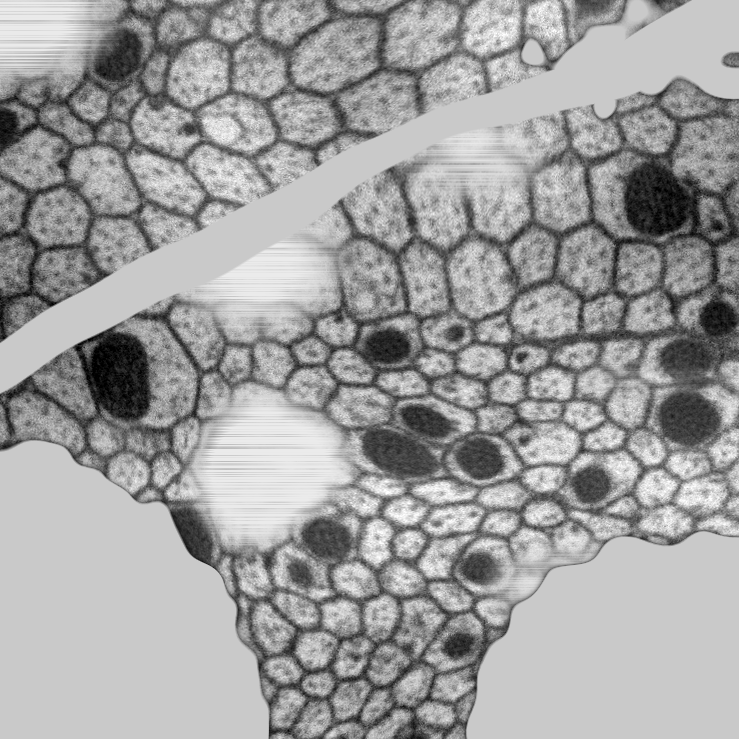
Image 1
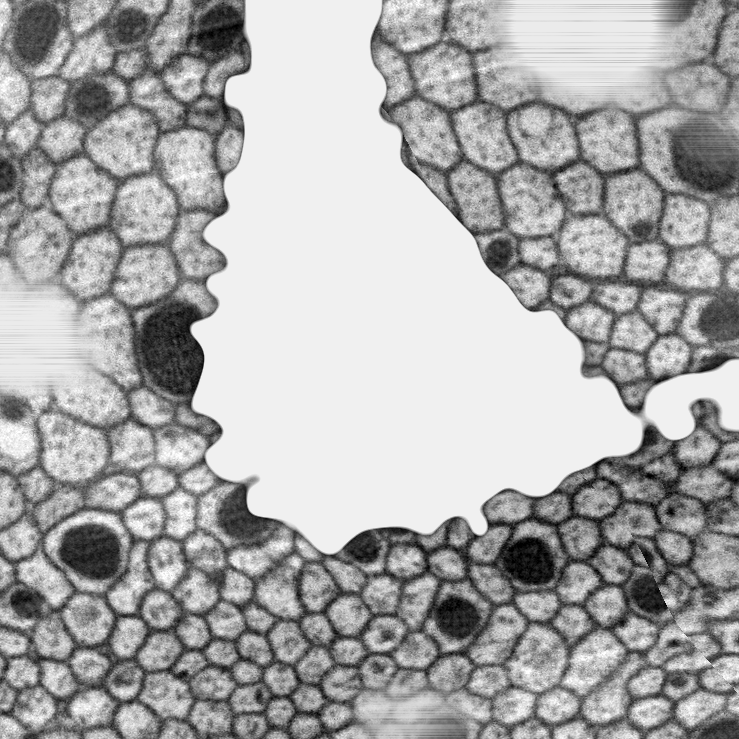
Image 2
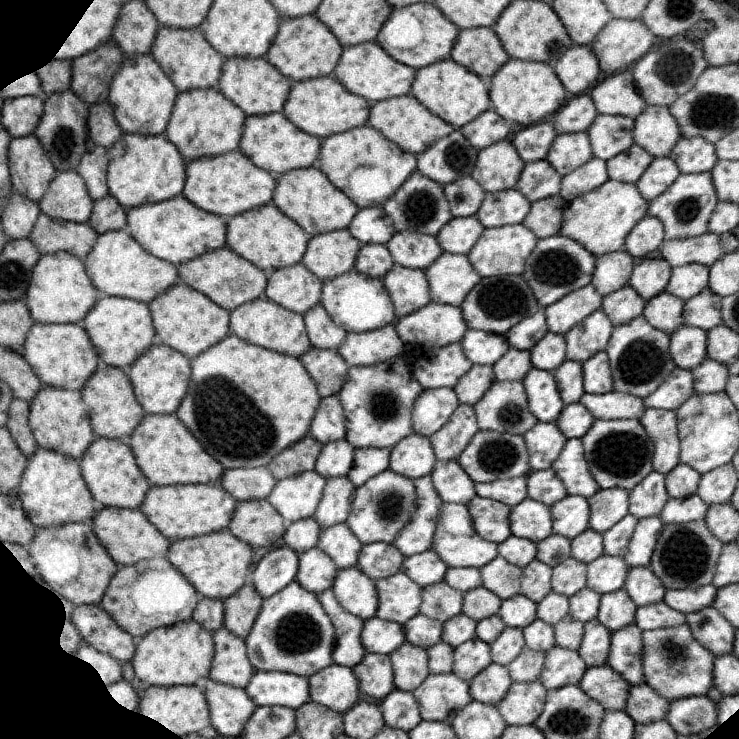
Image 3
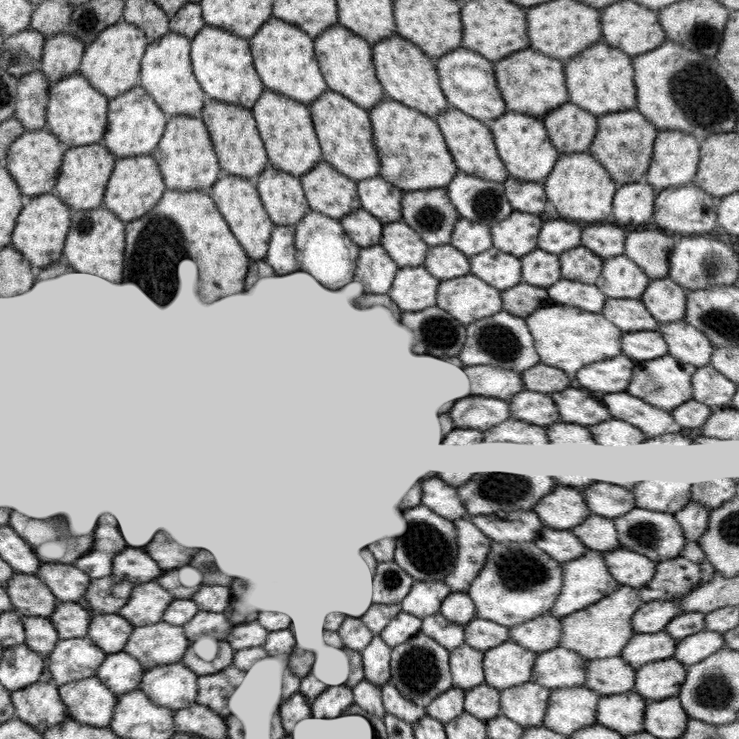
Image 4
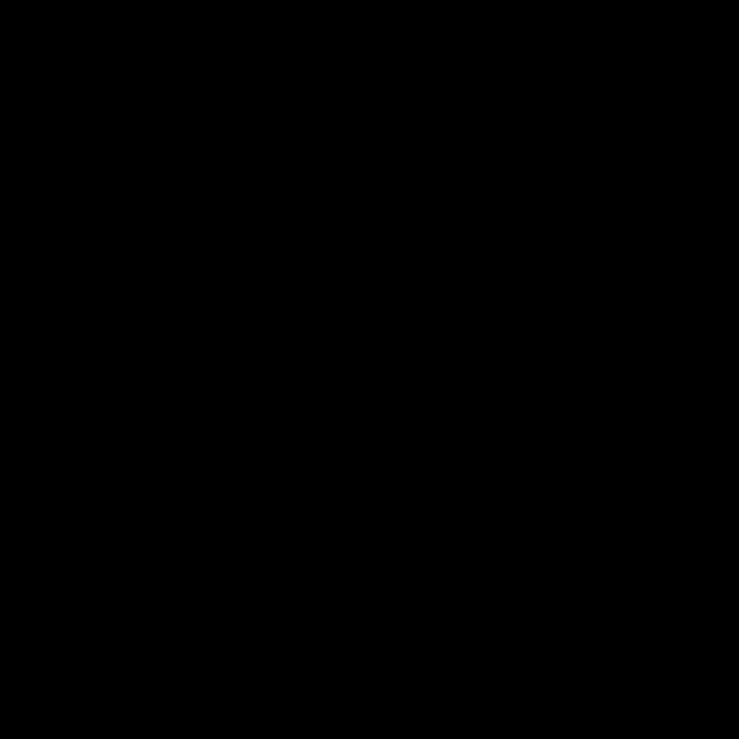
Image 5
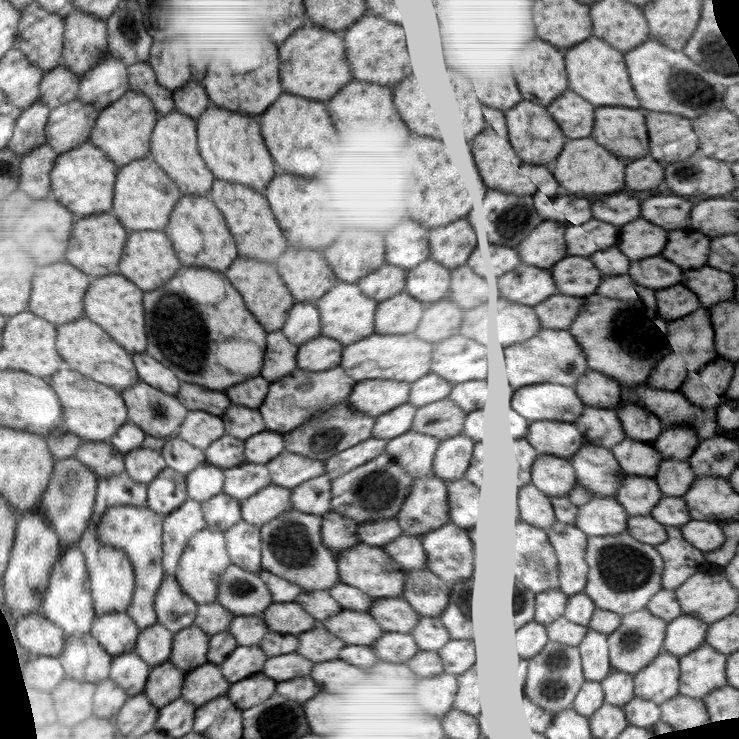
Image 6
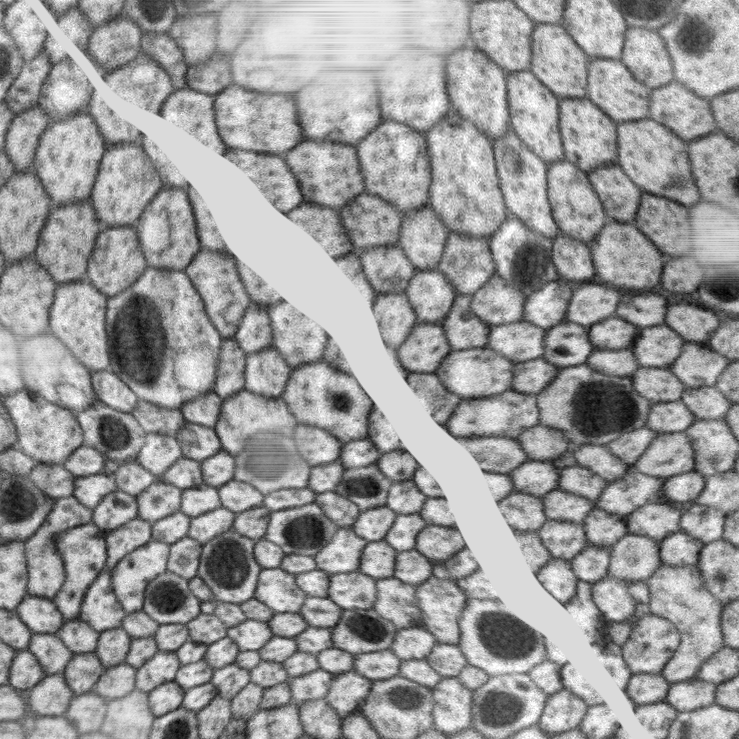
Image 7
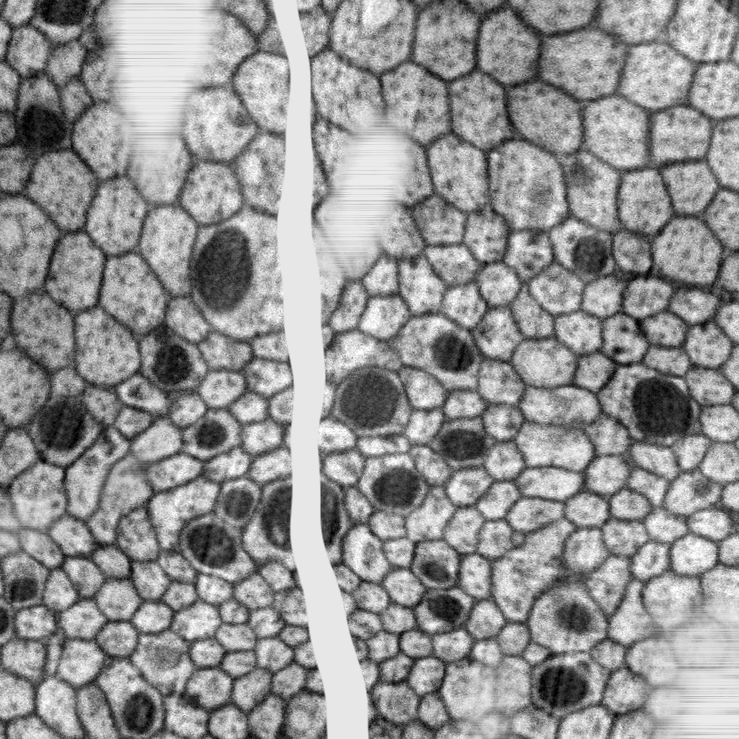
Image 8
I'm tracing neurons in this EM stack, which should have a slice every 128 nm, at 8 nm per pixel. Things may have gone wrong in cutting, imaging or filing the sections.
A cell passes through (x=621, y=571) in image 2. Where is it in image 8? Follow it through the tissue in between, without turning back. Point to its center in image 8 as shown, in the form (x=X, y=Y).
(x=666, y=529)

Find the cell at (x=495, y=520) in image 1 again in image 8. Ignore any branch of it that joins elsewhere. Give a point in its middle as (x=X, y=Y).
(x=608, y=475)

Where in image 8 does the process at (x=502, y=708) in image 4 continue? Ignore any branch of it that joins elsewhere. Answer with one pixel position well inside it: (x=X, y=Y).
(x=581, y=734)

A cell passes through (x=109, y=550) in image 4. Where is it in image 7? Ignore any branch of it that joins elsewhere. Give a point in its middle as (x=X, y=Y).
(x=84, y=549)

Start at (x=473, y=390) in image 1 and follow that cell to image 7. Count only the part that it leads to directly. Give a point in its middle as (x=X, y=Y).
(x=518, y=341)

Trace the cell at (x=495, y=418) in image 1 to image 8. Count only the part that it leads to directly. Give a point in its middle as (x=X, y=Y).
(x=593, y=371)

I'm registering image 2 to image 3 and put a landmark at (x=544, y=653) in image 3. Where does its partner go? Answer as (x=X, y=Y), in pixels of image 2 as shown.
(x=271, y=724)

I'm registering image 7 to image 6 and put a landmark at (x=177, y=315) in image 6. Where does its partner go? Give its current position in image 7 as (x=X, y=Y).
(x=137, y=328)

